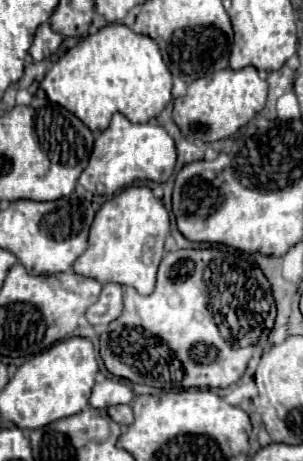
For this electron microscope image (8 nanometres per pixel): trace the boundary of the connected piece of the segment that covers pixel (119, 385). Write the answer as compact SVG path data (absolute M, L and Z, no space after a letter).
M106 379L106 381L94 385L90 405L96 407L96 409L106 409L106 407L112 407L112 405L130 403L132 397L134 397L134 393L124 381Z

